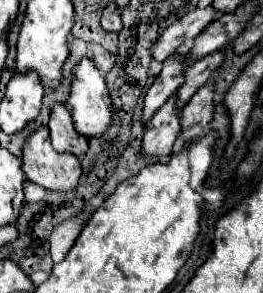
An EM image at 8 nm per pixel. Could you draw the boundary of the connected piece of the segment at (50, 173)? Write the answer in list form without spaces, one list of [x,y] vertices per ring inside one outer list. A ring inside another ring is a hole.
[[[39,127],[25,139],[21,169],[33,183],[55,191],[75,189],[83,175],[81,163],[75,155],[57,153],[51,147],[47,127]]]

